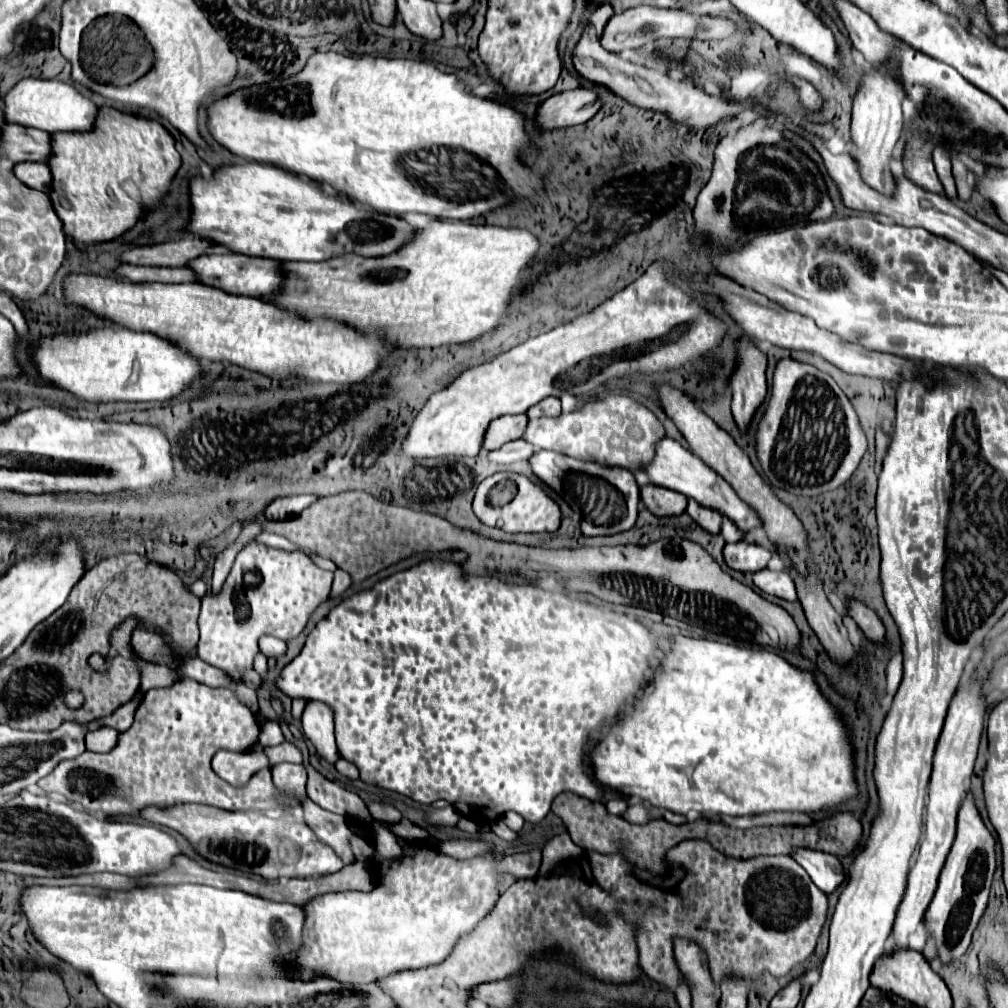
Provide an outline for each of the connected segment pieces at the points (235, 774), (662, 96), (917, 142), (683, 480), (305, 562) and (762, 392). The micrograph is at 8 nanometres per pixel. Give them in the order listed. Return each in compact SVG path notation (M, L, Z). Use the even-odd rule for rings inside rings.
M220 749L212 757L212 769L216 771L216 775L220 775L230 785L240 787L264 766L269 766L269 761L263 752L234 752Z
M604 1L596 9L596 13L590 17L588 35L584 35L574 49L574 67L582 77L586 77L594 83L606 85L608 89L612 89L616 95L624 97L632 105L638 105L644 109L654 109L654 111L666 111L674 121L684 123L694 129L712 127L716 121L720 121L720 105L734 105L734 103L726 101L726 97L720 93L718 95L706 93L692 79L676 81L668 75L668 71L658 71L658 69L650 69L650 67L644 67L638 63L630 63L616 53L604 51L604 47L600 47L600 33L604 33L608 17L612 17L612 15L614 15L612 5Z
M912 137L908 151L906 151L906 159L904 159L904 169L906 169L906 177L918 183L920 187L932 193L940 193L940 195L944 193L942 183L934 171L932 145L926 143L924 139Z
M660 439L656 445L654 445L654 459L642 469L650 483L654 485L660 485L660 487L668 487L672 491L678 491L686 497L692 497L696 499L700 505L704 507L712 507L712 509L718 509L722 511L726 517L730 517L742 531L750 531L750 529L756 529L760 527L760 519L756 517L756 513L734 493L734 489L716 473L712 471L708 465L704 465L700 461L700 457L692 455L690 451L686 451L678 441L674 439Z
M262 543L246 545L218 593L208 593L200 611L198 657L226 671L234 685L244 683L244 671L254 667L258 639L272 635L278 639L298 637L312 613L330 595L332 573L320 569L302 551L284 551Z
M748 341L738 345L738 369L734 371L732 385L732 413L742 433L748 431L756 409L764 403L768 393L766 383L766 355Z

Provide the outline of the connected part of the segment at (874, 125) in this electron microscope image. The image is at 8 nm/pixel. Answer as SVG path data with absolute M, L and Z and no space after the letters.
M870 69L860 83L860 91L854 97L854 107L852 107L852 141L856 147L854 157L860 163L864 181L876 191L886 195L892 195L894 191L892 171L888 163L892 159L894 145L902 131L902 107L900 107L902 95L904 95L902 87L896 81L892 81L880 71Z

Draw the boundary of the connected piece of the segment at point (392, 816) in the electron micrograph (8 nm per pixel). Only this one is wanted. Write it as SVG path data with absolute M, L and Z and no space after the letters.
M370 801L368 809L370 809L374 819L384 819L384 821L390 821L390 823L398 823L400 821L400 811L394 805L380 803L380 801Z

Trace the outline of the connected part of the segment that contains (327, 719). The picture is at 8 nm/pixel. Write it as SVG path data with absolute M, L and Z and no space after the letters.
M310 701L303 711L301 722L304 737L314 743L324 759L334 763L340 755L336 749L332 707L322 701Z

